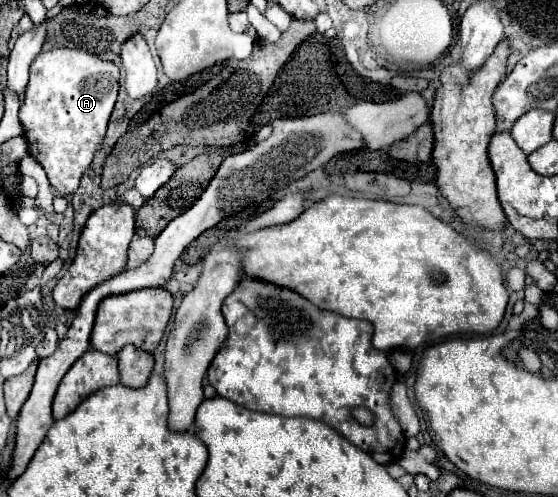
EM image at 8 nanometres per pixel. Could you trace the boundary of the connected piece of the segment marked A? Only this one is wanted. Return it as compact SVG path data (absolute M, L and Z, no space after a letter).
M58 47L48 53L40 53L30 65L30 83L26 87L24 103L20 107L20 121L24 127L24 137L28 141L28 153L44 167L50 185L62 195L72 195L84 171L90 167L94 153L104 141L108 119L112 115L116 93L118 93L118 67L110 61L102 61L82 49Z

